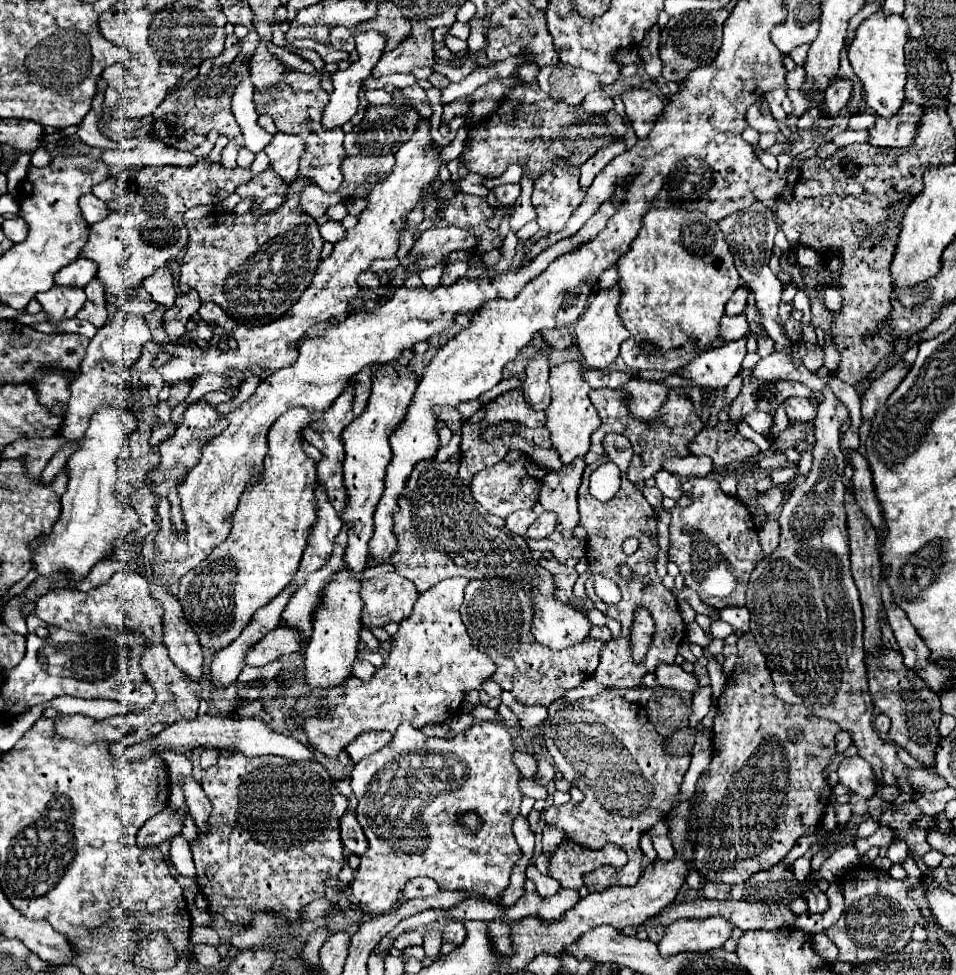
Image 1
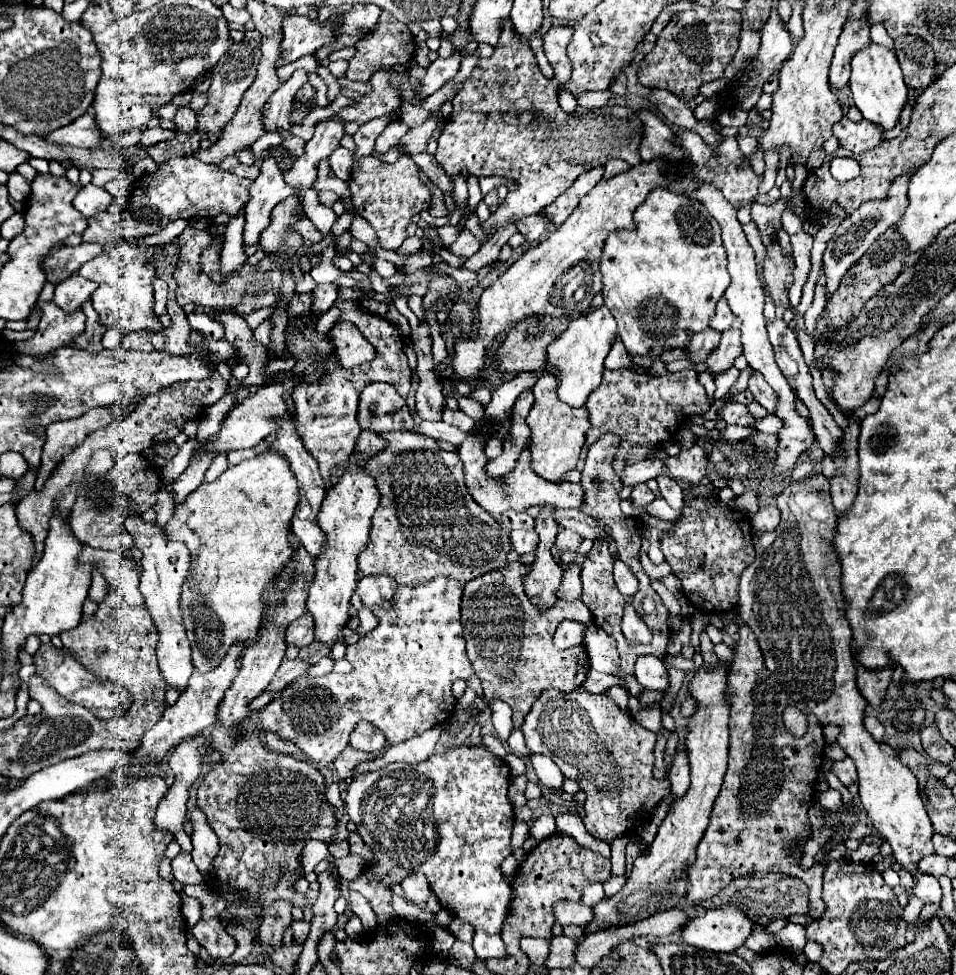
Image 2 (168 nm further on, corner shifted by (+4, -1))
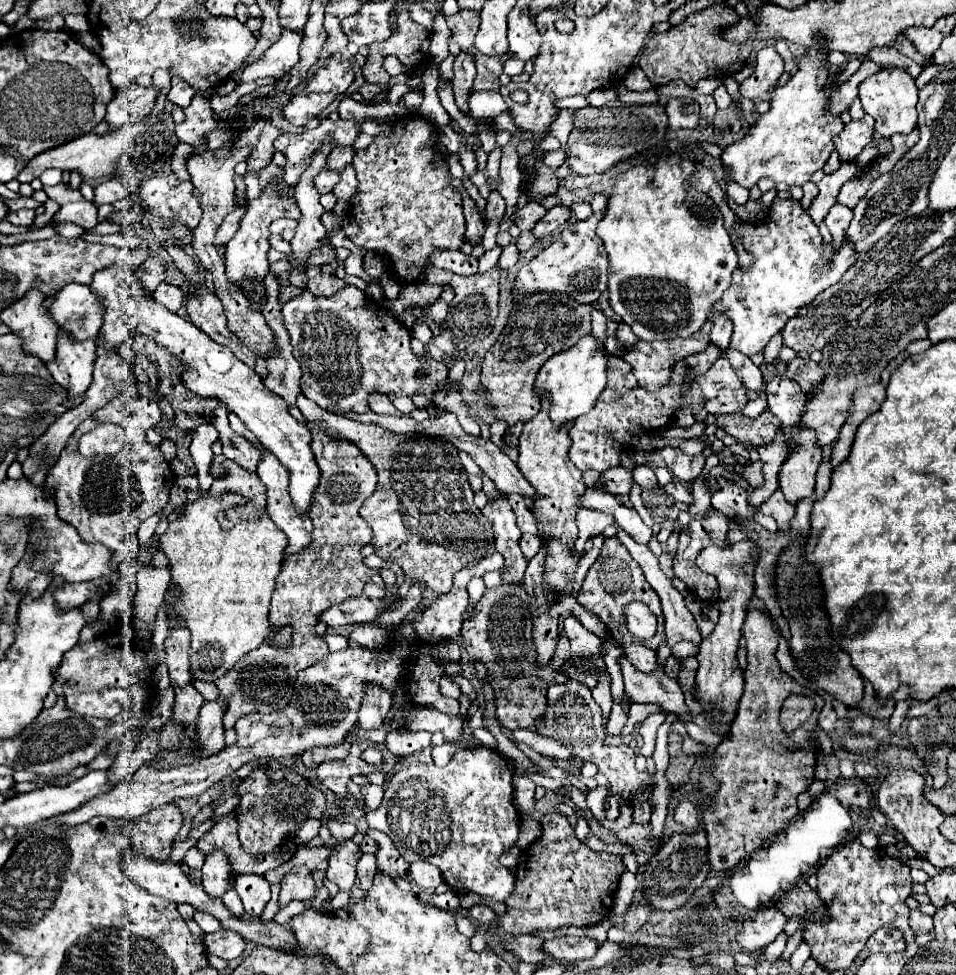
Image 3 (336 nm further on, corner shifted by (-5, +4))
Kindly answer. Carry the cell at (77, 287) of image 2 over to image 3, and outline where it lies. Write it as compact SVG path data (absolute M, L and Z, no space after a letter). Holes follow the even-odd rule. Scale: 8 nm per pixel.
M69 284L55 296L49 312L57 326L71 332L77 340L95 338L103 324L103 304L95 290L87 284Z

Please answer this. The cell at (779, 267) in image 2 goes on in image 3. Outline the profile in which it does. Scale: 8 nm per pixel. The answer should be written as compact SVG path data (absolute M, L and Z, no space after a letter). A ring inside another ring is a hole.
M777 196L767 220L757 224L743 222L737 232L741 232L745 250L755 256L755 264L751 272L741 268L733 272L733 282L713 306L713 314L725 312L733 320L729 348L751 356L755 352L763 352L767 342L783 330L789 318L797 316L801 306L809 304L817 294L841 280L855 262L855 252L847 242L841 244L837 254L833 254L833 246L823 246L819 228L795 198L785 200Z

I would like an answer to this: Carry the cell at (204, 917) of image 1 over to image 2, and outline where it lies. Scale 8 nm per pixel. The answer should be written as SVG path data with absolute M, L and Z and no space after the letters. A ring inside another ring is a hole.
M202 907L202 919L200 925L192 927L192 933L196 937L196 941L200 943L200 947L204 947L214 959L226 959L234 953L236 949L236 941L234 937L230 937L224 931L224 925L220 925L220 921L216 921L218 913L210 907Z

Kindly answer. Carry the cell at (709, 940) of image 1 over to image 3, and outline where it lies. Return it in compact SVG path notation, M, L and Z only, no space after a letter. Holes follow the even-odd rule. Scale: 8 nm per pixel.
M777 908L761 910L755 920L745 920L743 930L737 934L737 944L741 950L755 952L771 944L783 930L787 918Z

